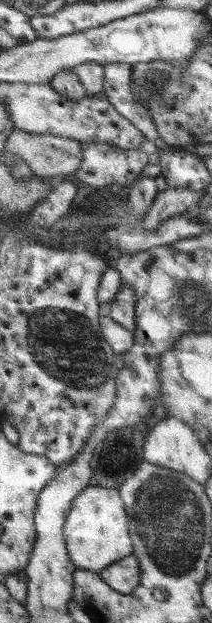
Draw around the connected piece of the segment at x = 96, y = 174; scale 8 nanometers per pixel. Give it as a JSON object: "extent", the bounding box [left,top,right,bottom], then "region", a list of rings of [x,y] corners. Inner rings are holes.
{"extent":[74,142,149,188],"region":[[[81,142],[84,161],[74,174],[88,187],[106,187],[114,183],[128,188],[149,164],[148,154],[138,149],[122,149],[109,143]]]}

